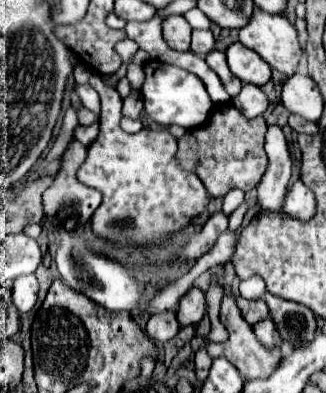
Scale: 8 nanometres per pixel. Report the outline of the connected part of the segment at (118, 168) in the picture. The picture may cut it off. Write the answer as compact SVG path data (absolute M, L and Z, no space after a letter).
M78 63L74 65L74 81L88 83L100 93L100 135L88 147L88 157L78 169L78 181L102 191L102 205L92 215L92 231L116 243L156 243L174 231L184 229L192 217L208 205L208 193L196 173L180 167L176 155L176 139L168 131L142 129L130 135L120 129L123 99L114 87L102 83L100 75Z

